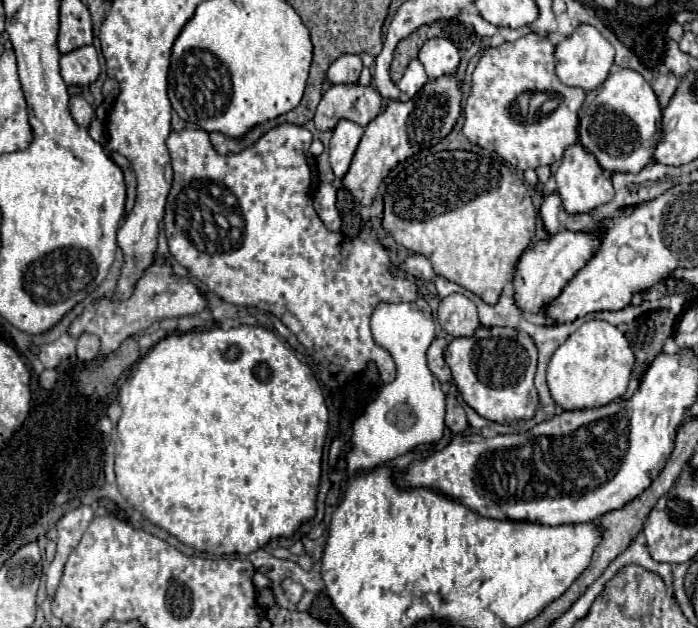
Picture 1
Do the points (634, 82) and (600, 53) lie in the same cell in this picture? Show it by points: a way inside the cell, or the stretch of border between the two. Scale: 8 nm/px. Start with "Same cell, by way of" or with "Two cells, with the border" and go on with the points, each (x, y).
Two cells, with the border (586, 92), (593, 91), (594, 89), (600, 87), (601, 84), (604, 83), (604, 81), (608, 78), (608, 75), (611, 73), (611, 70), (614, 68)

